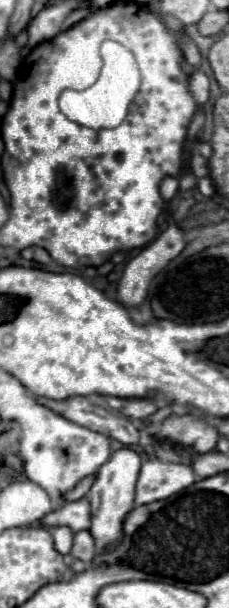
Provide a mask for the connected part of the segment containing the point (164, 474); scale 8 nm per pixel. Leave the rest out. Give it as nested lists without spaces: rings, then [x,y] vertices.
[[[148,458],[142,464],[140,478],[138,478],[136,506],[164,500],[164,498],[186,489],[186,486],[190,486],[194,482],[196,482],[196,476],[189,465]]]

